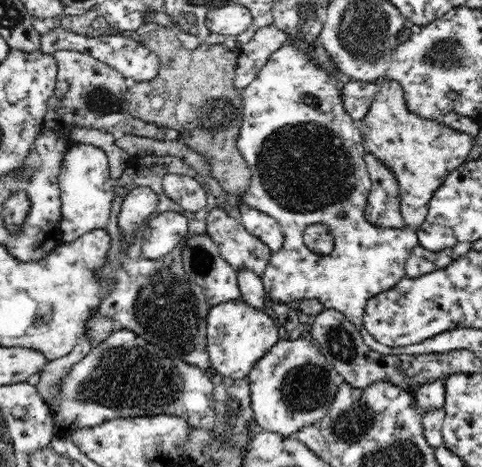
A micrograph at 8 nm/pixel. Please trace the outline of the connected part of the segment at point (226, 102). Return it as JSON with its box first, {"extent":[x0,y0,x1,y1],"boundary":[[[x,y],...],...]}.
{"extent":[125,23,251,195],"boundary":[[[143,23],[135,34],[140,42],[151,49],[160,60],[157,78],[149,82],[137,82],[125,91],[128,113],[135,118],[157,126],[179,131],[180,140],[191,150],[199,153],[210,166],[210,176],[229,195],[241,195],[251,184],[251,171],[247,161],[237,149],[237,137],[240,133],[243,117],[243,102],[240,89],[235,87],[235,70],[237,64],[237,50],[231,50],[225,45],[207,45],[201,42],[194,50],[188,50],[181,45],[179,31],[174,27],[165,27],[157,23]]]}

